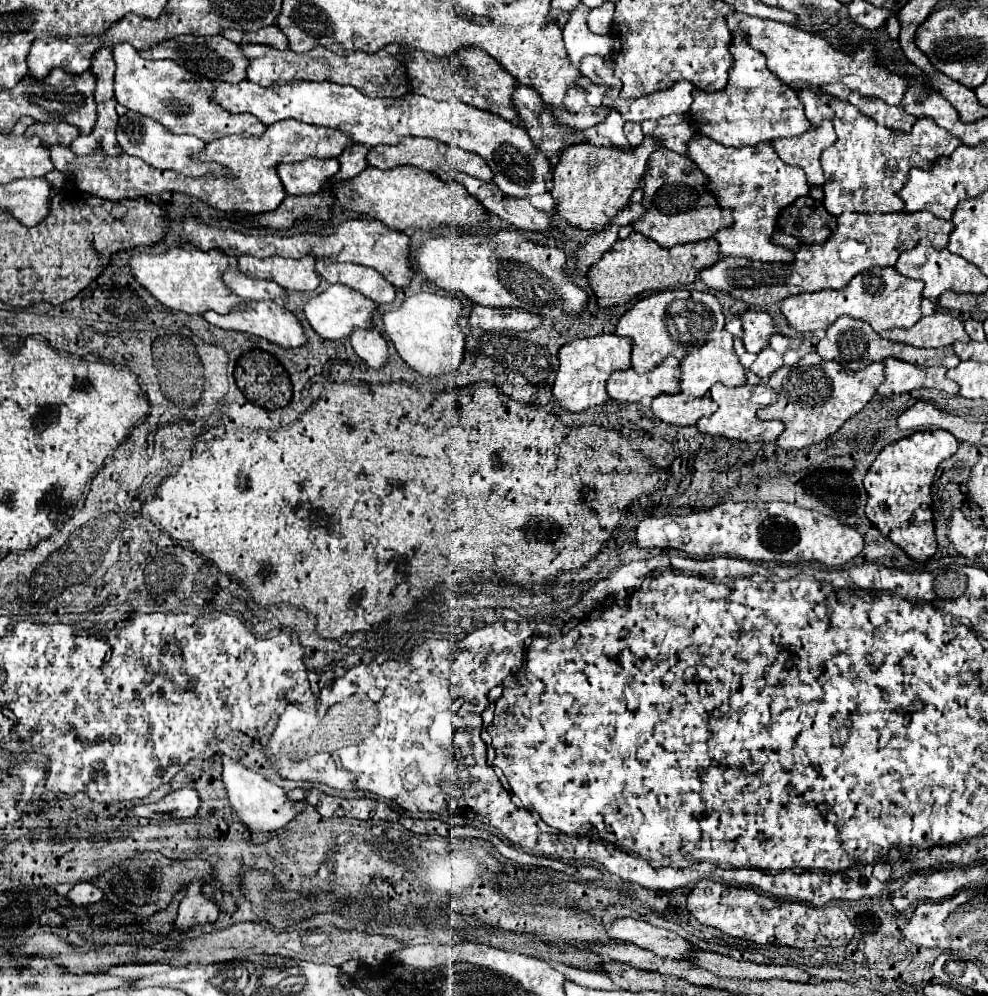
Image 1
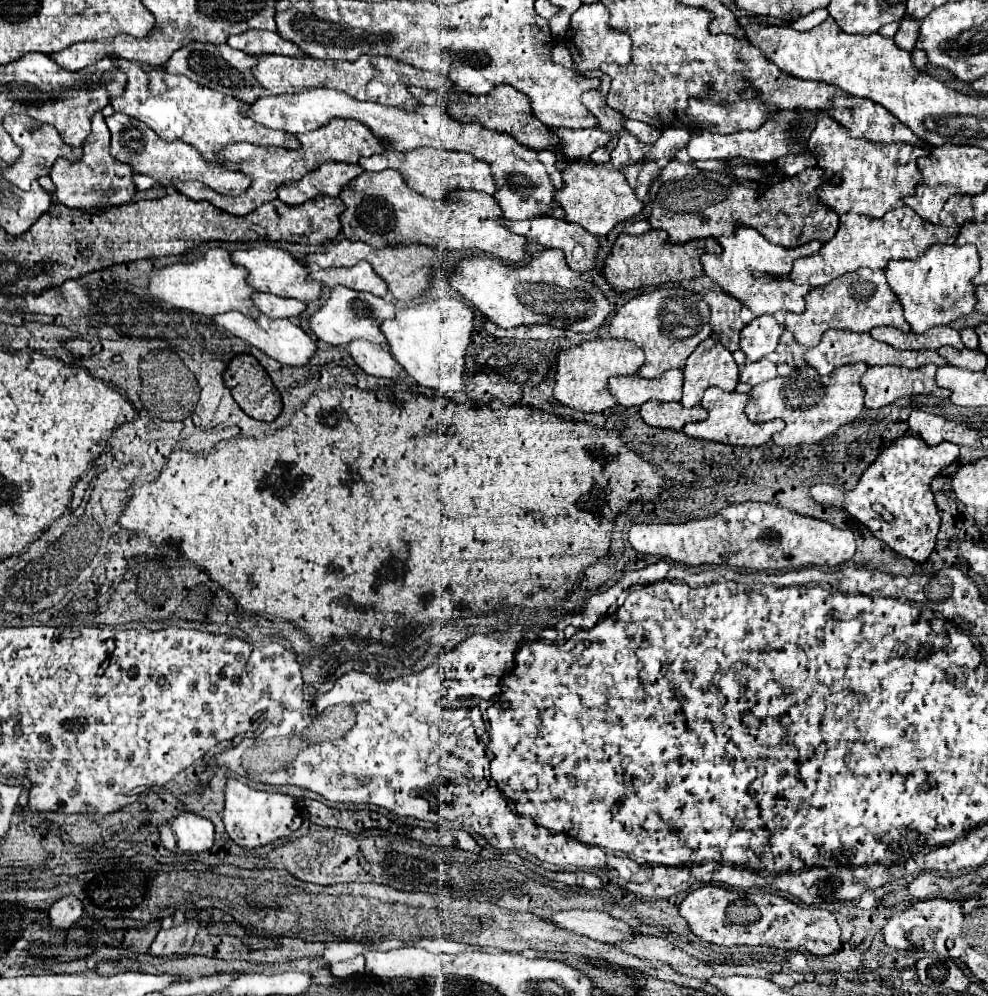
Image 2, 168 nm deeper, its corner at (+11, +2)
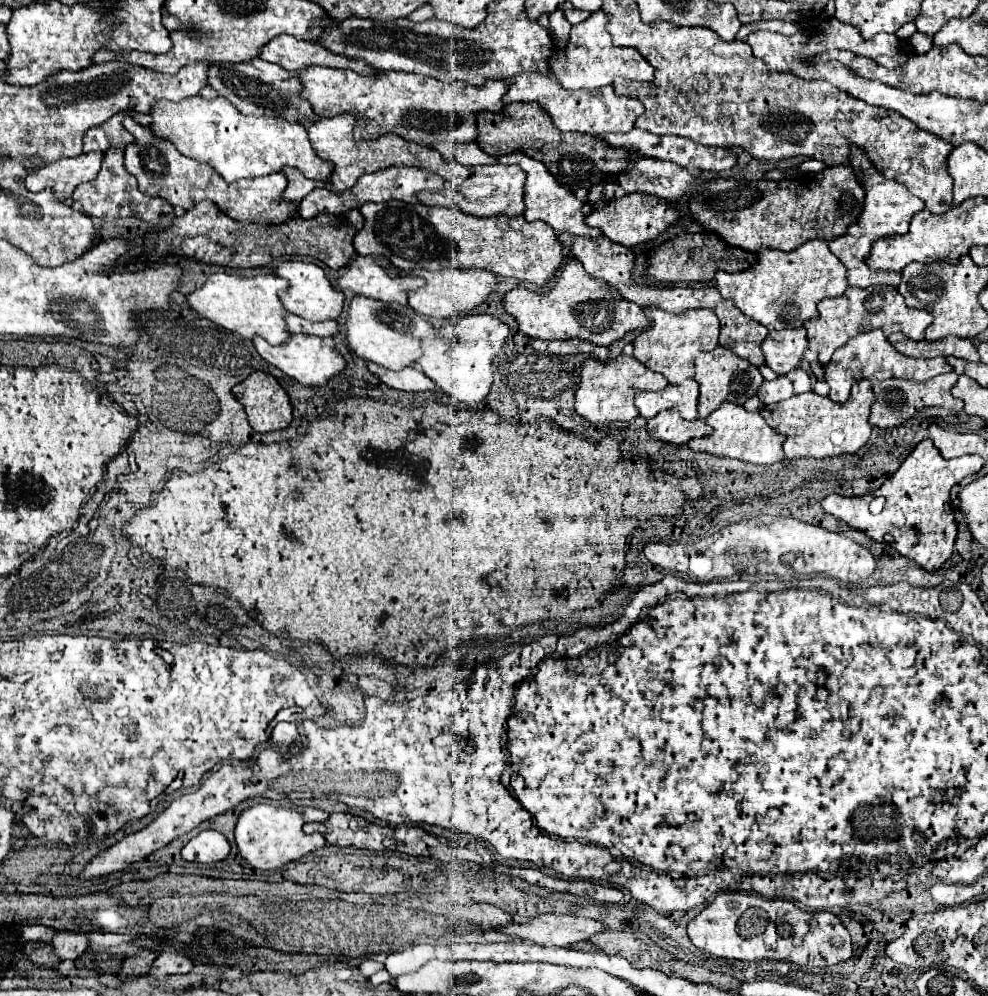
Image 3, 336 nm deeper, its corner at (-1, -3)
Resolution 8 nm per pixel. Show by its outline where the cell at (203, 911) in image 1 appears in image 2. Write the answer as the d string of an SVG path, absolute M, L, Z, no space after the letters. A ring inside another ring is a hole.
M185 919L183 923L173 921L169 929L161 929L151 945L153 955L187 955L193 939L197 935L199 921L197 919Z

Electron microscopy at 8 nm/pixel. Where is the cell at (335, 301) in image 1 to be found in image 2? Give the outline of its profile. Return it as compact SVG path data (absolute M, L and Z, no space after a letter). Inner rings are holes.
M337 285L331 289L331 297L309 317L309 327L317 335L317 339L331 345L347 345L353 339L367 339L373 341L375 345L383 345L385 337L379 327L385 319L393 319L395 311L397 309L391 301L385 301L371 293L359 293L343 285Z

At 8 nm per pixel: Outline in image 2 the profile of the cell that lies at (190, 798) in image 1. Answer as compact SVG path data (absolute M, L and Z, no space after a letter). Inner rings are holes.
M181 811L159 825L161 843L169 851L209 851L213 845L213 823L197 813Z

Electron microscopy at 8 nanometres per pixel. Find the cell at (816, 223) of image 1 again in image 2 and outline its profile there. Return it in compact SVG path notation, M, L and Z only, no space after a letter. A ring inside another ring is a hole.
M671 159L661 167L657 179L651 183L651 215L647 223L651 231L665 231L671 243L685 243L691 239L733 235L737 225L755 227L767 241L785 249L807 245L809 241L829 243L837 231L839 215L815 201L819 185L833 173L823 169L807 169L795 177L771 185L761 199L755 199L753 185L737 185L733 177L719 171L699 171L691 163Z

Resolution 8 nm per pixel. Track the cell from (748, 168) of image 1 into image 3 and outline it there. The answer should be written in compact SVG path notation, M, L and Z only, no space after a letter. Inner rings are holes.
M811 240L793 252L759 250L757 262L737 274L717 272L717 290L723 298L735 302L735 306L771 330L801 328L805 320L817 316L817 302L823 298L841 296L847 290L845 266L831 254L825 240Z

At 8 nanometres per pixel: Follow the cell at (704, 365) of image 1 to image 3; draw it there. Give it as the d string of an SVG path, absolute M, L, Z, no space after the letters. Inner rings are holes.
M717 346L697 366L695 380L699 382L699 388L701 388L701 394L699 394L699 418L707 418L725 400L743 406L751 396L757 394L757 390L759 390L759 386L763 382L763 376L759 372L759 368L753 366L751 362L745 362L743 358L737 358L737 354L733 354L729 348Z

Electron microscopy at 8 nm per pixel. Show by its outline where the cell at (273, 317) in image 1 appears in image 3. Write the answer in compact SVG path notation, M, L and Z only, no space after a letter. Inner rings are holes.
M295 334L287 344L281 346L271 346L263 338L255 338L253 344L261 358L265 358L269 364L277 366L283 374L287 374L289 378L297 380L303 386L323 386L345 370L345 358L333 346L327 346L325 340L319 336Z

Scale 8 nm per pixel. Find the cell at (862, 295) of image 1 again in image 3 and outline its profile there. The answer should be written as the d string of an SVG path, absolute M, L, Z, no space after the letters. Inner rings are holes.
M873 286L873 288L847 288L843 296L837 298L825 298L817 304L819 316L813 320L807 320L803 326L807 330L809 348L819 354L819 362L827 364L837 348L841 348L849 338L861 332L869 332L875 328L881 328L885 336L893 332L901 332L911 340L923 340L925 328L933 322L933 316L925 310L909 308L905 306L905 300L901 298L899 290L893 286Z

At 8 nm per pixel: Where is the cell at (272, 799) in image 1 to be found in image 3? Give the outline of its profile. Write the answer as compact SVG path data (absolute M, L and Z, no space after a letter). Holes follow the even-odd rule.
M255 804L249 810L243 810L235 828L235 842L241 856L249 862L251 868L257 870L279 870L289 862L295 862L319 848L325 846L325 838L321 834L305 834L305 822L325 822L329 818L327 812L317 808L293 806L285 808L279 804Z

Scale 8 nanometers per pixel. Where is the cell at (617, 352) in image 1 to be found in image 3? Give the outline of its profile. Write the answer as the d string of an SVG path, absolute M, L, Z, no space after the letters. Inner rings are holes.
M621 354L613 360L585 360L581 372L581 386L575 394L575 410L589 422L611 424L611 422L629 422L639 416L639 410L633 404L637 392L657 392L667 386L667 378L645 368L637 358Z

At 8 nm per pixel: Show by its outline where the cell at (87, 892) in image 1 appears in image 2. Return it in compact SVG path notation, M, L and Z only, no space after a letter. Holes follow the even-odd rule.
M75 895L61 897L49 909L51 925L57 927L57 929L69 929L69 927L73 927L79 921L81 915L83 915L83 903Z

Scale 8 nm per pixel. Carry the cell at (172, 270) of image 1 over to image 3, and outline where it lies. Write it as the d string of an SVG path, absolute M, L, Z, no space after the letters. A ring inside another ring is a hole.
M213 274L205 286L195 290L187 302L193 310L197 310L203 318L209 318L213 324L241 334L245 340L253 340L255 336L265 338L269 344L285 344L291 338L285 322L285 306L279 298L279 292L287 290L285 278L277 274L257 276L257 278L239 278L231 274Z

